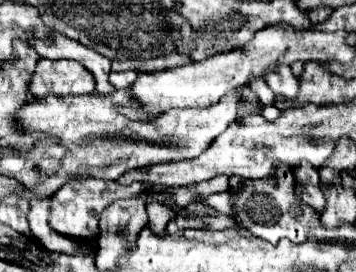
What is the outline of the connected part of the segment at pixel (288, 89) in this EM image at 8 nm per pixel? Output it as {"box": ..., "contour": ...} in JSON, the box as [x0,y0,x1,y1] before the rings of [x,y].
{"box":[264,66,300,100],"contour":[[[282,66],[278,68],[276,72],[270,72],[266,78],[264,78],[270,86],[270,90],[276,94],[276,96],[282,96],[286,100],[294,100],[298,96],[298,90],[300,90],[300,80],[292,74],[290,66]]]}

